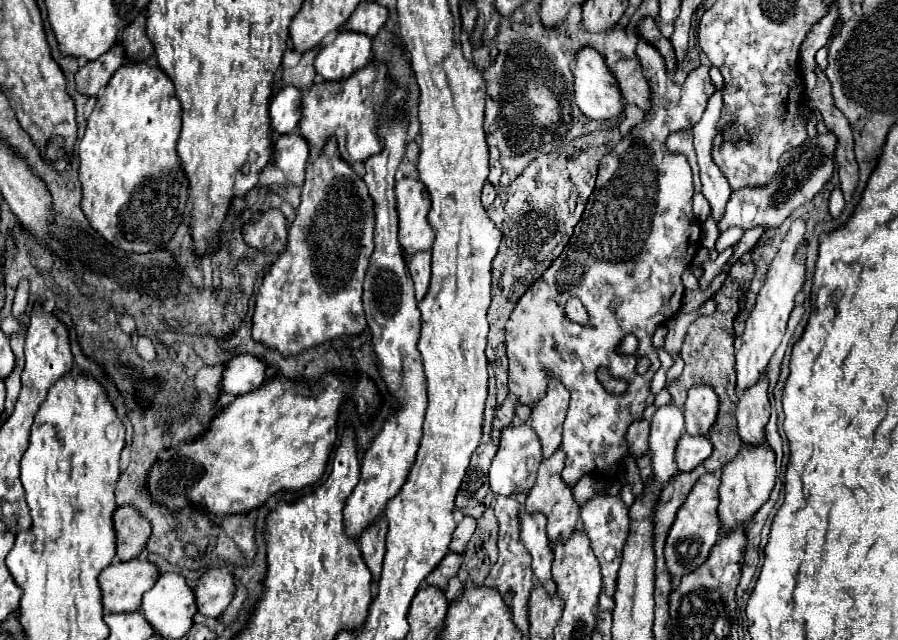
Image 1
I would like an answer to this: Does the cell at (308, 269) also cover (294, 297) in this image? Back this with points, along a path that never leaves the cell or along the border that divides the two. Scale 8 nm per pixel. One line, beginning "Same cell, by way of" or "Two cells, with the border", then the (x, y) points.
Same cell, by way of (295, 282)

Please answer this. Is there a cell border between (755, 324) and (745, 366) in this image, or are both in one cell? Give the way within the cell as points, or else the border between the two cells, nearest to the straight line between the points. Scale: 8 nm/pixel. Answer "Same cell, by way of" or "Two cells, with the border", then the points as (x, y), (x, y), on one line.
Same cell, by way of (752, 345), (743, 361)

